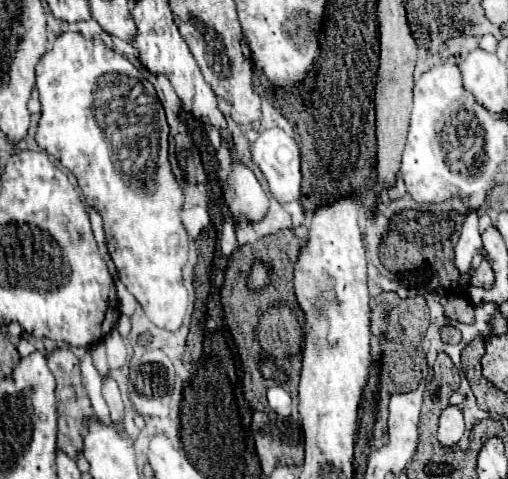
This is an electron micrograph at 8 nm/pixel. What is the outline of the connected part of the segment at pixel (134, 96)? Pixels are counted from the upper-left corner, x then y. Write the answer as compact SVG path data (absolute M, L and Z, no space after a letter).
M62 33L56 37L56 41L52 43L52 49L46 51L40 59L40 63L36 65L36 87L40 93L40 103L42 103L42 115L40 115L40 123L38 123L38 131L36 131L36 143L52 157L56 157L66 169L70 169L76 175L76 181L84 193L84 199L88 205L98 207L102 219L104 219L104 233L108 239L108 253L118 269L120 281L126 285L126 289L138 299L138 303L142 305L144 313L148 315L148 319L162 329L168 331L176 331L180 329L186 309L188 309L188 291L182 283L182 269L188 261L188 235L186 229L180 221L180 207L184 201L182 189L178 187L172 171L170 171L170 163L168 163L168 123L164 117L164 109L162 103L156 97L156 91L152 87L152 83L148 83L138 67L134 63L130 63L122 53L108 49L104 45L102 39L88 39L82 33Z

